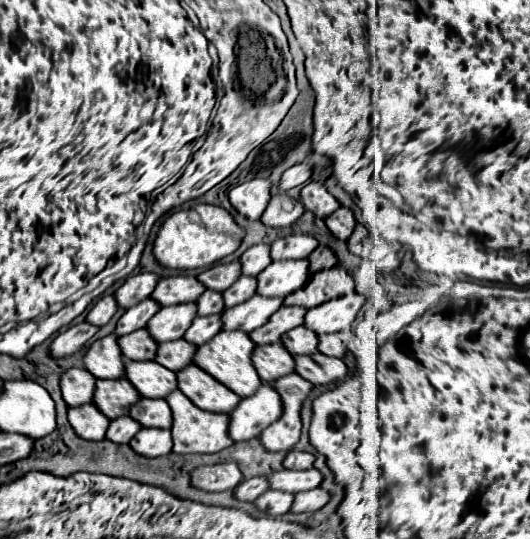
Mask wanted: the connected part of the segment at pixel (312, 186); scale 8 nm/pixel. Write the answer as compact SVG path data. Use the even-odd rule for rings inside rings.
M312 181L312 183L306 183L302 187L302 203L308 211L312 211L314 215L326 219L330 213L334 213L340 203L338 199L326 189L326 185L322 181Z

